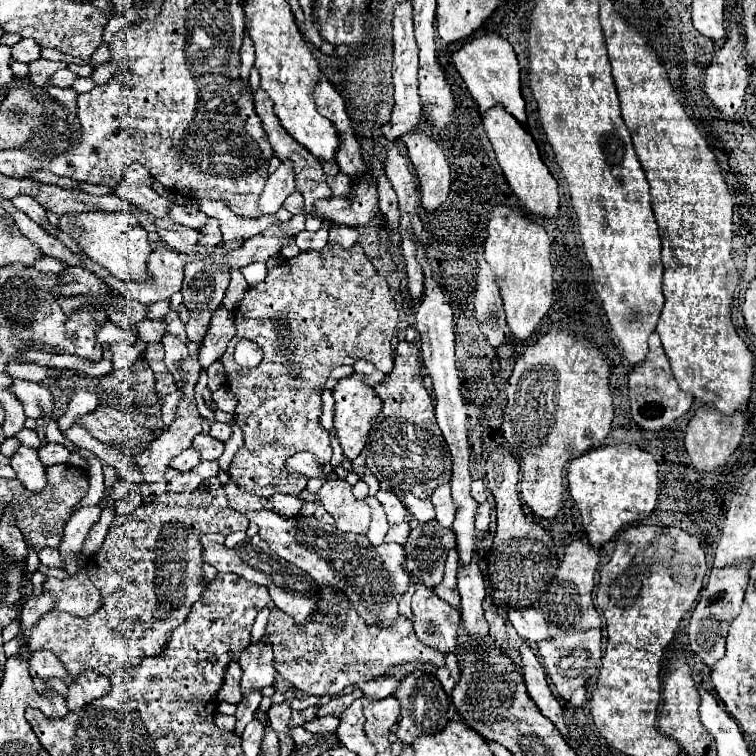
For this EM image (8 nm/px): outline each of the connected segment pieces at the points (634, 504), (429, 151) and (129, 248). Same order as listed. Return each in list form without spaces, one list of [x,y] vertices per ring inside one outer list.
[[[631,444],[601,446],[569,462],[567,482],[571,498],[575,500],[585,532],[593,546],[603,546],[613,540],[623,526],[645,520],[657,504],[659,464],[655,458]]]
[[[411,132],[401,138],[407,144],[409,158],[417,170],[419,186],[423,190],[423,206],[427,210],[439,208],[449,194],[451,172],[441,146],[423,132]]]
[[[83,212],[65,214],[59,220],[59,228],[73,238],[73,242],[97,264],[107,268],[113,276],[131,282],[151,282],[147,270],[147,258],[151,254],[151,242],[147,232],[131,212]]]

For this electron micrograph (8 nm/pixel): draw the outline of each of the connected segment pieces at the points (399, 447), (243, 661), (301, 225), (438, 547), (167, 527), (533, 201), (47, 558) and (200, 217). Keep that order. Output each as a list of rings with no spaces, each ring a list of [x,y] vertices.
[[[399,342],[395,354],[397,356],[393,370],[385,376],[383,384],[377,384],[373,388],[383,400],[383,410],[379,412],[379,418],[375,418],[371,438],[367,438],[367,446],[363,450],[365,464],[377,476],[377,480],[381,484],[387,484],[389,488],[391,480],[397,480],[397,488],[403,490],[401,482],[407,482],[409,474],[409,478],[413,480],[409,480],[409,490],[405,492],[427,500],[439,484],[447,484],[451,480],[451,456],[435,420],[433,400],[421,380],[417,380],[417,374],[421,374],[417,356],[419,350],[415,348],[415,344]]]
[[[265,640],[251,642],[241,654],[239,664],[243,668],[241,676],[241,692],[247,690],[261,690],[265,686],[273,686],[275,682],[275,668],[273,668],[273,650],[267,646]]]
[[[301,211],[300,213],[295,214],[288,223],[284,223],[281,228],[287,230],[287,232],[291,232],[291,234],[297,235],[305,229],[305,218],[306,213]]]
[[[435,520],[415,526],[405,548],[405,566],[427,588],[435,588],[443,578],[447,552],[455,546],[455,534],[441,528]]]
[[[185,358],[181,362],[185,396],[179,402],[177,418],[169,430],[153,440],[149,450],[136,457],[143,482],[149,484],[153,494],[153,502],[143,502],[133,512],[117,516],[103,546],[95,554],[97,564],[87,568],[91,582],[103,596],[101,608],[87,618],[65,612],[47,614],[47,622],[39,622],[31,632],[29,648],[41,650],[47,646],[75,678],[85,670],[111,676],[115,670],[131,668],[149,656],[163,654],[171,638],[169,634],[187,620],[191,606],[207,588],[203,582],[201,536],[209,532],[227,536],[237,530],[247,530],[249,526],[249,520],[229,506],[223,486],[219,486],[217,492],[169,492],[165,478],[169,462],[187,450],[195,434],[201,432],[201,416],[193,396],[199,372],[199,360]]]
[[[495,106],[495,110],[489,110],[483,118],[483,126],[487,130],[487,136],[493,144],[493,150],[497,154],[497,162],[511,186],[511,190],[515,192],[515,196],[519,198],[521,206],[535,216],[545,216],[545,218],[555,218],[559,214],[559,192],[557,192],[557,182],[555,178],[549,174],[547,166],[541,160],[539,148],[533,142],[531,134],[519,126],[515,122],[515,118],[511,118],[511,114],[507,114],[505,110],[499,110],[499,106]]]
[[[43,548],[39,552],[39,560],[43,566],[59,566],[59,550],[57,548]]]
[[[177,204],[171,206],[169,218],[177,224],[183,224],[183,226],[189,226],[189,228],[195,228],[195,230],[203,228],[209,222],[209,216],[195,210],[193,206],[177,206]]]

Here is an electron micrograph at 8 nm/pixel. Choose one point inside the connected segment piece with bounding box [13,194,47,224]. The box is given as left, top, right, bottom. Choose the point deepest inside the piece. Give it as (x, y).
(30, 206)

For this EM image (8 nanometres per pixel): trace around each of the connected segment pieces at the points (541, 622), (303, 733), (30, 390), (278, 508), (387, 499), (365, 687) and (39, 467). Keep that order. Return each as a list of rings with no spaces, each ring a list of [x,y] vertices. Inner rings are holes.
[[[535,608],[509,610],[507,618],[513,624],[513,628],[517,630],[517,634],[531,644],[551,638],[549,636],[549,626],[547,626],[541,610],[535,610]]]
[[[291,726],[289,728],[289,734],[291,734],[291,738],[293,738],[293,742],[295,744],[321,744],[323,740],[315,740],[315,736],[313,734],[307,734],[307,730],[303,730],[301,726]]]
[[[15,380],[11,384],[15,390],[15,396],[25,408],[27,416],[33,418],[51,418],[55,410],[55,398],[51,390],[39,382],[29,382],[29,380]]]
[[[275,492],[273,496],[267,498],[271,508],[277,512],[277,514],[283,514],[283,516],[297,516],[299,510],[301,510],[301,500],[297,496],[289,496],[289,494],[281,494],[281,492]]]
[[[379,490],[377,500],[383,504],[387,520],[389,520],[391,526],[397,526],[407,518],[407,510],[405,510],[403,502],[397,498],[397,494],[393,490]]]
[[[379,678],[379,680],[371,680],[371,682],[361,682],[359,688],[363,690],[365,702],[375,702],[375,700],[391,696],[393,690],[397,688],[397,684],[399,682],[393,678]]]
[[[19,446],[17,452],[11,456],[11,468],[17,472],[17,480],[31,492],[41,492],[47,484],[45,466],[39,460],[35,448]]]

